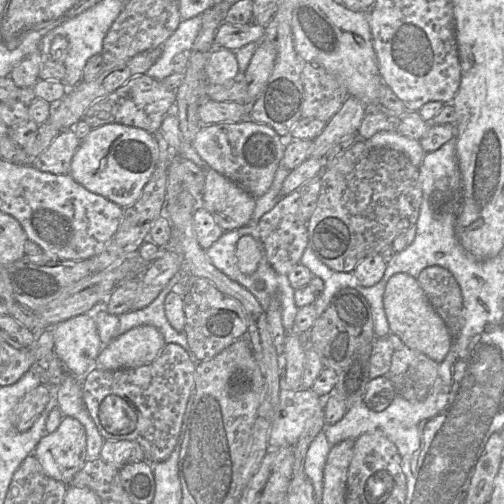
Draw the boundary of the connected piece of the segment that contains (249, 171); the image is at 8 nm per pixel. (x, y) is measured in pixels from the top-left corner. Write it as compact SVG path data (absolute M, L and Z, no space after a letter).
M248 118L237 123L201 124L192 146L207 169L235 182L254 198L270 188L285 149L280 136L270 126Z

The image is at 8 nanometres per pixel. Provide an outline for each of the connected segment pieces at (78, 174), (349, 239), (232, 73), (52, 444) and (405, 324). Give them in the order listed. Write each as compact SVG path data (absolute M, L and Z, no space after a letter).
M109 123L91 129L80 141L70 164L69 175L89 192L126 208L140 197L157 160L158 150L152 134L142 128Z
M358 139L321 173L318 199L307 222L307 246L331 270L353 272L365 257L381 254L400 233L416 225L422 197L419 168L404 153L387 147L374 148Z
M215 47L206 63L207 81L212 84L225 85L233 81L239 72L236 54L232 50Z
M63 417L53 433L46 433L33 454L49 477L69 485L86 462L86 432L73 417Z
M407 273L393 275L386 284L383 302L391 333L397 335L405 346L441 363L449 352L452 337L444 321L428 301L418 280Z

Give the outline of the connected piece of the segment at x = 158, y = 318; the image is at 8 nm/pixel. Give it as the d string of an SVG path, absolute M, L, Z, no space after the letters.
M183 270L177 272L171 278L165 288L149 305L121 314L119 316L117 329L114 332L114 339L132 328L143 325L153 326L161 333L166 344L175 343L180 345L185 351L188 350L192 362L200 362L191 351L184 332L173 329L164 312L164 300L166 295L171 290L178 290L181 283L183 283Z

